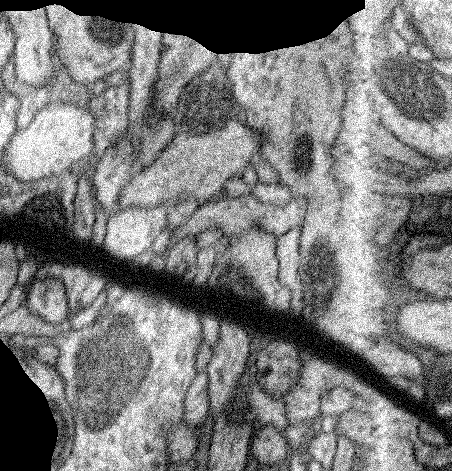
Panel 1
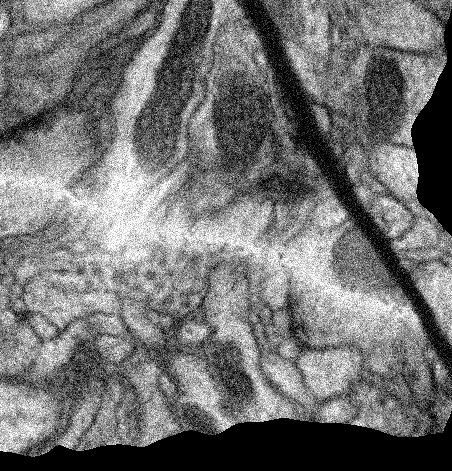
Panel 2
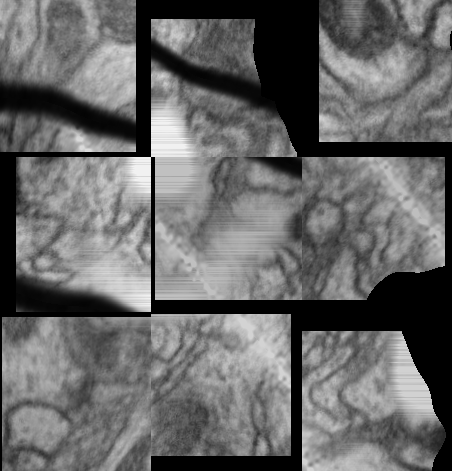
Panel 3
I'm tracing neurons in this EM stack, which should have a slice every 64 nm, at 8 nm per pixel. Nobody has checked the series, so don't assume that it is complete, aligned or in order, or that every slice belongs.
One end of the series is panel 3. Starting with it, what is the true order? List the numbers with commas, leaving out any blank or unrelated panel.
3, 1, 2

